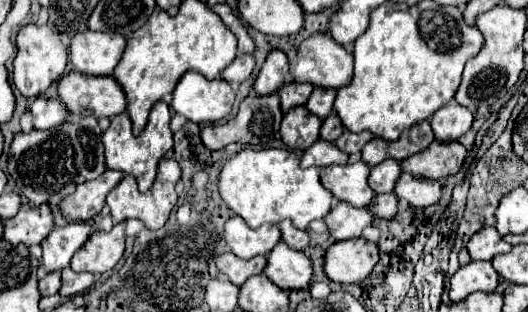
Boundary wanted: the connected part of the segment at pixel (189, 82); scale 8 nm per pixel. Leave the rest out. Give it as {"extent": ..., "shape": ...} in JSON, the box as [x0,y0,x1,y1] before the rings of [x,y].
{"extent":[170,70,234,122],"shape":[[[196,70],[182,74],[172,96],[170,108],[190,122],[218,122],[230,114],[234,104],[234,90],[226,80],[206,80]]]}

